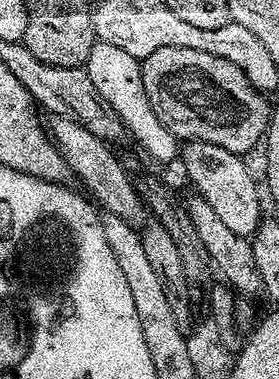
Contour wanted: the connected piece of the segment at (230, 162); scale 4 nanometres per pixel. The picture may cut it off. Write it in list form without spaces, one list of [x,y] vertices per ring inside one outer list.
[[[187,140],[181,146],[181,160],[183,158],[183,170],[187,173],[189,181],[195,185],[194,193],[198,197],[205,199],[209,204],[209,208],[213,208],[213,212],[217,212],[217,217],[223,221],[231,231],[237,232],[237,236],[247,238],[254,234],[261,221],[261,213],[259,214],[259,190],[261,194],[261,186],[255,183],[255,178],[251,175],[251,170],[246,166],[244,159],[238,154],[229,152],[225,148],[217,148],[217,144],[209,144],[208,142],[200,142],[198,140]]]

